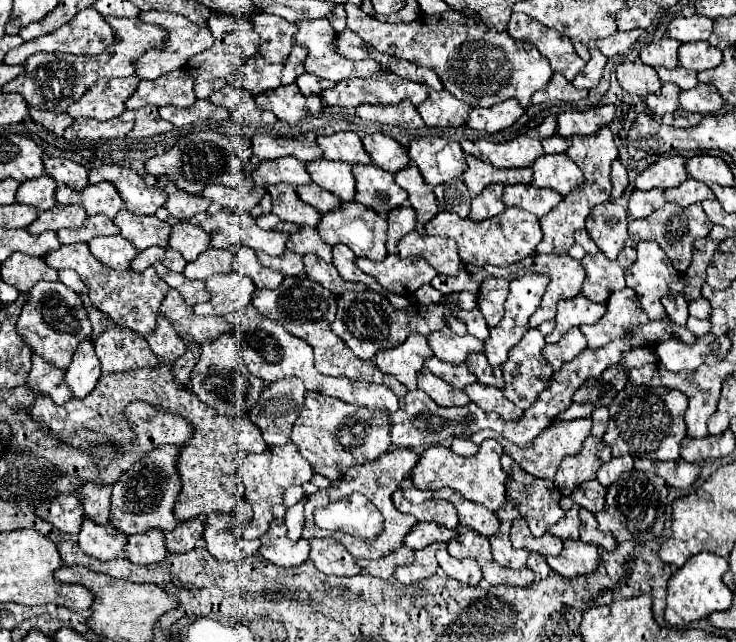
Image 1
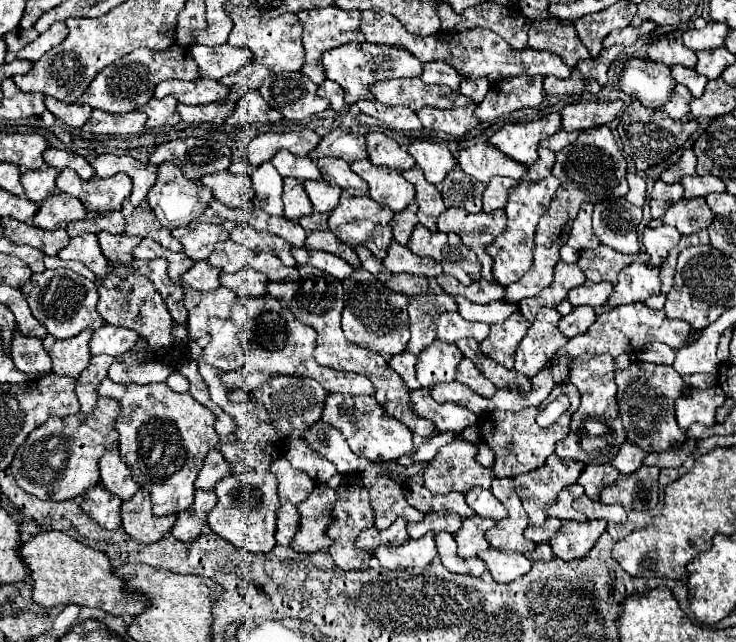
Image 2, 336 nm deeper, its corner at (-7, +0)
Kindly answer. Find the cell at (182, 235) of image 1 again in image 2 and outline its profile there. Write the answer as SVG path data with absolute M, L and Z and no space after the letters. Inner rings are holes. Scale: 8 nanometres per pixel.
M189 223L185 227L177 227L171 231L171 235L177 237L177 241L181 241L181 245L185 247L185 255L191 257L193 261L205 261L211 251L213 245L217 241L225 241L229 239L229 231L223 225L211 225L211 223Z

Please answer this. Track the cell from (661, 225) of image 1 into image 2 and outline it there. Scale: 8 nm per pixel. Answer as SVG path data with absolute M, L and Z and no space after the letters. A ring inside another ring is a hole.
M697 197L697 199L681 199L673 203L661 219L647 223L647 227L655 229L659 225L671 225L681 235L691 235L695 231L707 229L711 221L713 221L711 209L707 207L703 197Z

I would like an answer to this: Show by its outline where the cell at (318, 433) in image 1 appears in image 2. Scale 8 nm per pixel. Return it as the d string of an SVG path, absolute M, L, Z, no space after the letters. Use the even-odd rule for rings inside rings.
M327 393L321 421L339 429L355 455L361 455L373 463L397 461L401 455L413 451L413 433L395 417L387 415L385 409L371 395L343 395Z

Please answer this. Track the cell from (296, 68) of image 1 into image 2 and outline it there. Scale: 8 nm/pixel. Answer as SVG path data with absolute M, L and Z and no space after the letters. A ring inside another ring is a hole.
M337 5L323 7L323 9L309 9L309 11L299 11L301 17L301 27L303 27L303 47L305 47L305 65L301 67L301 73L307 75L313 83L321 85L327 77L321 65L321 55L327 49L351 43L351 41L365 41L361 35L361 11L343 11Z

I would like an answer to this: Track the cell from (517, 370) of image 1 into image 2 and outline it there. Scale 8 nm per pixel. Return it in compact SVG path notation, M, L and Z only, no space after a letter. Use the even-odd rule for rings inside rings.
M543 307L537 313L533 325L529 327L527 335L517 347L515 353L517 373L523 373L527 379L533 379L541 371L541 367L549 363L555 351L559 351L567 343L565 335L561 335L557 329L559 319L561 315L557 313L557 309Z

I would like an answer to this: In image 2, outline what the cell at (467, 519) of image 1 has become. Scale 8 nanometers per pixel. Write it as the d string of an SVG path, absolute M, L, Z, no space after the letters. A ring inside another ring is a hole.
M475 487L473 491L469 491L465 495L465 499L467 499L467 505L473 507L473 511L481 517L491 517L491 519L499 521L499 519L505 519L505 515L507 515L505 507L495 499L495 495L489 489Z

